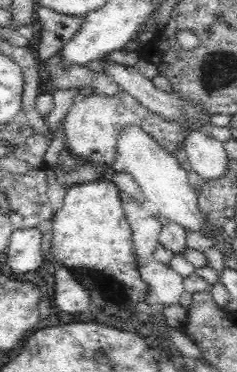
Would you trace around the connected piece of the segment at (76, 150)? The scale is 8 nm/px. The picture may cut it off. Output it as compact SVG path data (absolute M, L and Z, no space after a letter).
M118 91L114 95L86 96L77 93L72 97L72 103L66 111L62 125L66 136L66 149L72 156L76 159L86 159L89 163L96 165L105 165L111 172L116 161L118 137L124 129L128 129L128 125L138 126L140 130L144 130L149 137L155 139L167 153L172 155L180 149L185 149L186 139L190 134L186 122L179 119L166 119L157 113L152 113L125 91Z

